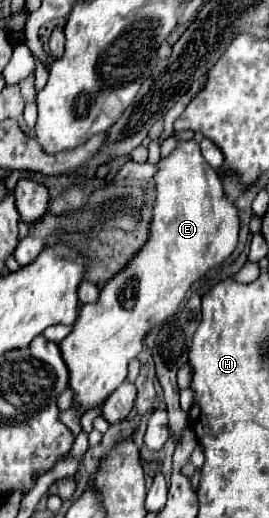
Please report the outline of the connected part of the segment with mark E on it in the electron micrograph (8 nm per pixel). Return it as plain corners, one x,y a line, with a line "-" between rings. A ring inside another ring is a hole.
179,141
177,149
159,161
159,171
155,173
155,209
153,209
151,237
145,247
135,255
131,265
115,275
103,289
101,297
95,303
81,305
79,317
75,321
73,331
59,341
61,357
69,369
69,387
73,391
73,407
81,413
95,409
105,401
127,377
127,363
139,355
145,333
151,329
149,325
161,325
169,317
175,315
179,303
185,299
191,283
205,275
211,267
225,261
233,249
237,247
239,233
239,217
237,207
225,197
223,183
217,171
207,165
203,159
199,145
191,141

